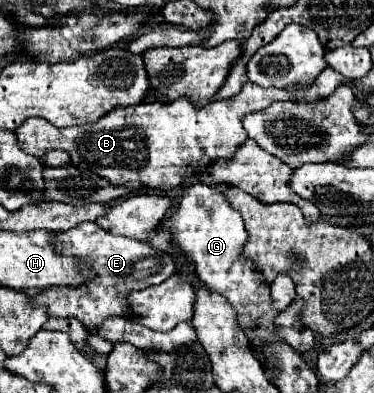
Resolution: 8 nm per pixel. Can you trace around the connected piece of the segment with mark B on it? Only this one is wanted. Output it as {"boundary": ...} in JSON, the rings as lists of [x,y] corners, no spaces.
{"boundary":[[[326,68],[314,82],[314,86],[310,86],[306,92],[288,92],[288,90],[276,90],[276,88],[260,88],[252,82],[244,84],[244,88],[240,90],[238,96],[228,98],[228,100],[220,100],[220,102],[210,102],[204,108],[196,110],[192,100],[174,100],[170,104],[162,104],[158,100],[154,102],[140,102],[134,106],[126,106],[126,108],[114,108],[112,112],[108,112],[108,116],[102,116],[100,120],[92,122],[92,124],[80,124],[80,126],[70,126],[70,128],[56,128],[52,124],[48,124],[46,120],[40,118],[28,118],[20,128],[16,128],[16,138],[18,144],[24,152],[28,152],[30,156],[38,156],[38,160],[50,152],[50,150],[64,150],[70,154],[70,164],[96,172],[98,176],[102,176],[104,180],[108,180],[110,184],[128,184],[128,182],[140,182],[146,188],[156,188],[156,190],[172,190],[176,186],[180,186],[180,182],[184,180],[186,174],[194,172],[194,170],[202,170],[208,168],[210,164],[214,164],[220,158],[230,158],[236,148],[248,138],[242,126],[242,116],[248,112],[256,112],[256,110],[264,110],[272,104],[272,100],[306,100],[306,102],[314,102],[316,98],[324,98],[328,94],[334,92],[336,86],[348,82],[342,74],[334,72],[332,68]]]}

